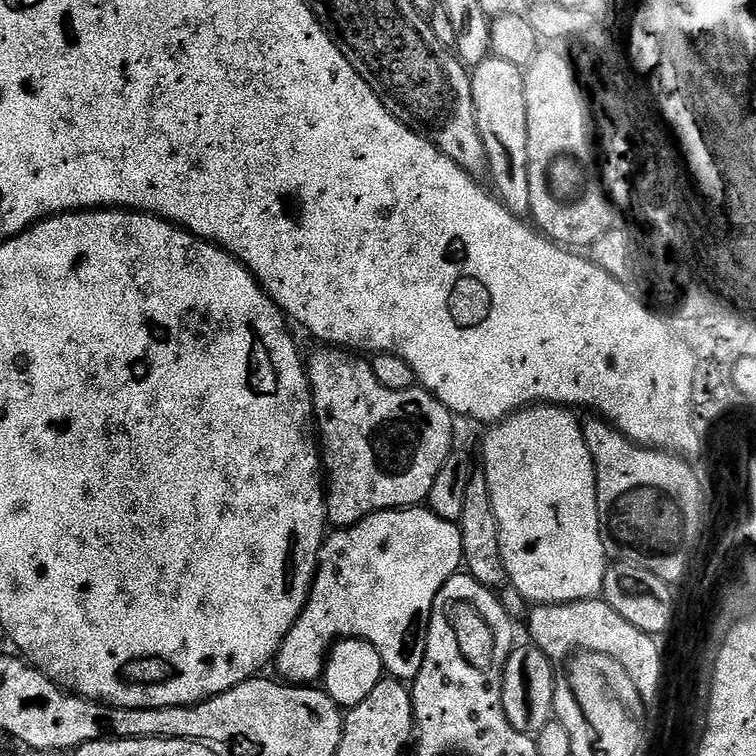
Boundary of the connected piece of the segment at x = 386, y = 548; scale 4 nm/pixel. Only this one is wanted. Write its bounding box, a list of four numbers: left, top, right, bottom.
[274,506,464,686]

